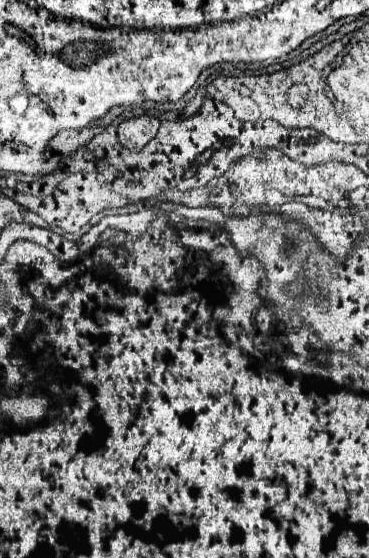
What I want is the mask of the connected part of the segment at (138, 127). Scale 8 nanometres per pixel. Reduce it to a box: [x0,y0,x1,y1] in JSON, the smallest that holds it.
[117,115,159,151]

